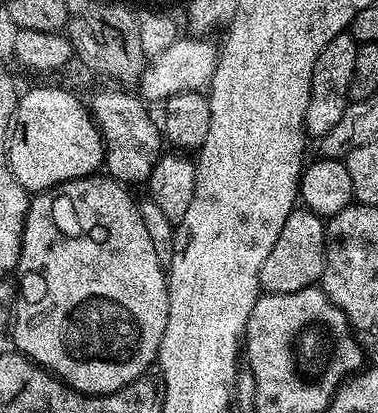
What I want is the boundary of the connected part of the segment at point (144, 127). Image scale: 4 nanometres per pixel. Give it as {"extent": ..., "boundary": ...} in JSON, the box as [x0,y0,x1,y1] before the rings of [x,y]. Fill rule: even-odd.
{"extent":[91,89,163,184],"boundary":[[[125,89],[113,91],[99,92],[93,99],[93,107],[91,103],[93,122],[103,140],[103,163],[106,168],[109,166],[108,174],[118,183],[144,184],[163,154],[163,135],[155,119],[149,116],[148,109],[144,107],[146,104],[136,94],[128,95]]]}

